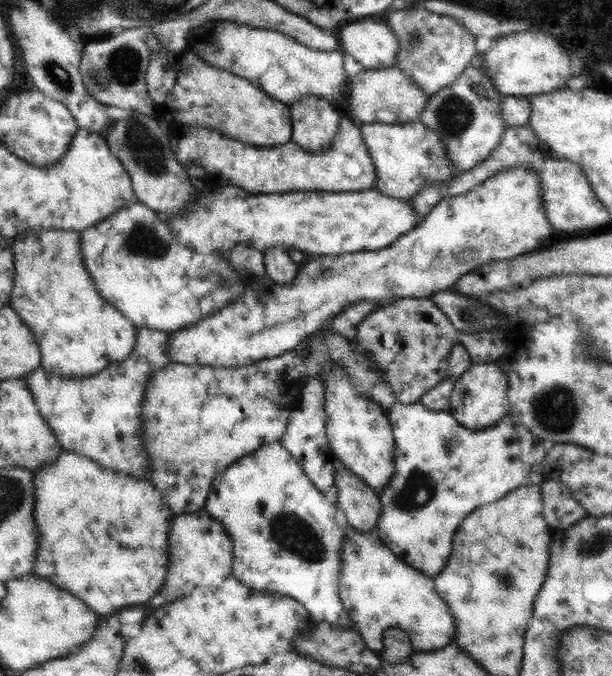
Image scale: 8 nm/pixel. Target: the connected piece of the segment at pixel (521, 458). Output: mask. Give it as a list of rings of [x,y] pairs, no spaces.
[[[396,401],[396,404],[388,411],[388,418],[392,427],[393,439],[395,444],[394,449],[394,464],[395,471],[389,480],[388,486],[385,486],[382,491],[378,492],[380,501],[380,516],[375,530],[376,535],[396,556],[407,562],[412,568],[423,572],[426,576],[436,577],[440,571],[446,566],[448,557],[452,550],[452,542],[454,542],[454,534],[456,529],[463,518],[472,512],[472,509],[482,505],[496,502],[502,498],[507,492],[514,490],[519,486],[526,486],[530,484],[539,485],[544,478],[543,472],[545,456],[547,453],[548,444],[544,440],[540,440],[536,435],[533,435],[529,430],[520,422],[516,417],[511,414],[506,415],[502,420],[498,421],[495,425],[489,426],[487,429],[482,430],[468,430],[462,426],[453,416],[446,410],[435,411],[426,408],[422,403],[404,404]]]

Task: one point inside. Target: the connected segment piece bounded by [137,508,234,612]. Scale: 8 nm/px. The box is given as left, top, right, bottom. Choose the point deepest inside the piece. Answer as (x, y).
(200, 551)

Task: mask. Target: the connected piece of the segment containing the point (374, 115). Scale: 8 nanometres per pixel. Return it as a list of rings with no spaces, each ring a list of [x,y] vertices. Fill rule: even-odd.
[[[396,65],[387,69],[362,69],[349,79],[350,89],[347,93],[346,107],[342,110],[343,115],[348,116],[356,124],[389,125],[418,121],[429,103],[430,96],[417,87],[417,84],[408,78],[408,74],[402,74],[402,71]]]

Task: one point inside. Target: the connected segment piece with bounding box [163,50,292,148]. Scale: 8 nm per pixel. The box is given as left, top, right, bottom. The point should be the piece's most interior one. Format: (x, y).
(206, 96)

